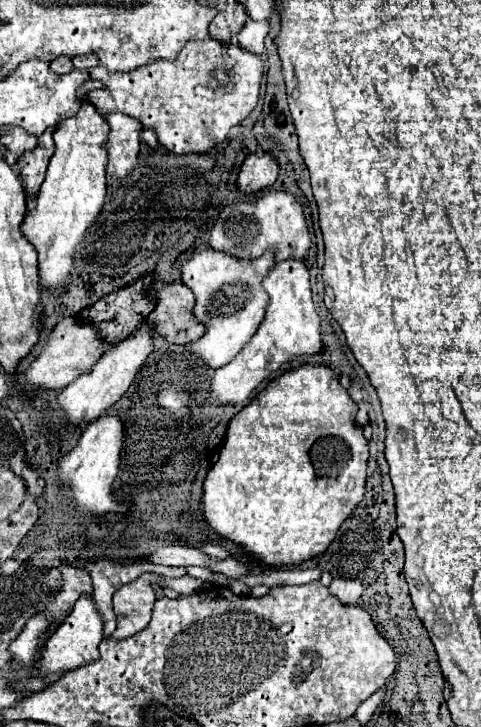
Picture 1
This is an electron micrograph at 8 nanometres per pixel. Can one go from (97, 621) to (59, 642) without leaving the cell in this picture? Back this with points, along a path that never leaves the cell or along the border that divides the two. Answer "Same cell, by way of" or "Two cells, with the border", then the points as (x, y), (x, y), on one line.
Same cell, by way of (95, 631)

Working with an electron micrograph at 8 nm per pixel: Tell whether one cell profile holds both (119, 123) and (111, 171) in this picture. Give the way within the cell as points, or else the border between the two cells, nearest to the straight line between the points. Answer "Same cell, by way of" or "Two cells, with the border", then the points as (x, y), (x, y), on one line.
Same cell, by way of (125, 131), (113, 152)

